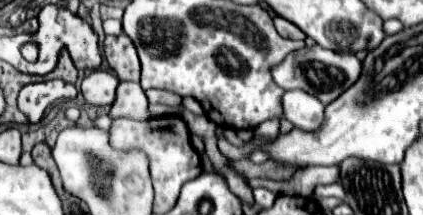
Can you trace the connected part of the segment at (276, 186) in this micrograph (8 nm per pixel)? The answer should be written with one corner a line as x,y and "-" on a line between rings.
333,165
333,167
305,167
305,169
299,169
287,181
273,181
271,191
277,195
309,197
317,185
337,183
339,179
341,179
341,173
339,173
337,165

